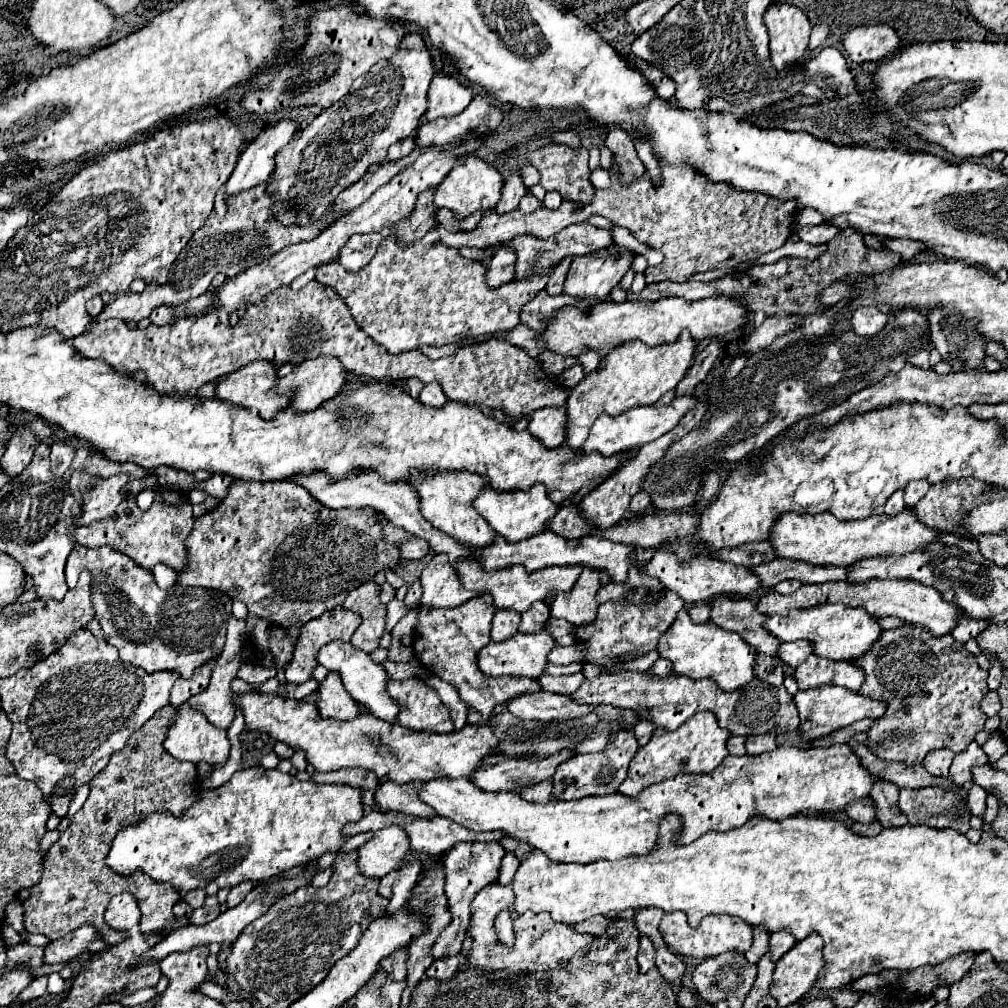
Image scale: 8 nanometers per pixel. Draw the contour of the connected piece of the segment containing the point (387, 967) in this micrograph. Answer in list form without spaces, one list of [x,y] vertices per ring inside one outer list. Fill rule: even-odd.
[[[397,950],[391,956],[387,956],[379,964],[379,968],[387,974],[389,980],[395,980],[395,982],[405,980],[405,950]]]

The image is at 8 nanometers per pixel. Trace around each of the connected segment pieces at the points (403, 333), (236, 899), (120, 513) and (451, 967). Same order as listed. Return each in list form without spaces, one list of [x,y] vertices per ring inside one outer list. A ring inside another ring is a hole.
[[[427,232],[421,244],[413,244],[413,248],[397,248],[393,240],[385,238],[381,242],[381,248],[373,256],[371,264],[367,264],[365,270],[359,270],[355,274],[341,268],[337,260],[327,262],[317,268],[315,280],[331,286],[341,296],[341,300],[345,300],[355,324],[367,336],[371,336],[377,344],[385,346],[391,354],[401,354],[401,352],[415,350],[421,346],[443,346],[443,344],[459,342],[463,338],[471,338],[477,334],[513,330],[519,324],[521,306],[529,302],[539,290],[545,288],[545,276],[549,274],[531,272],[527,278],[511,280],[499,288],[491,288],[485,282],[485,276],[487,276],[485,262],[463,258],[457,248],[449,248],[441,244],[439,240],[433,240],[433,234]]]
[[[241,882],[241,884],[233,886],[233,888],[229,890],[229,896],[227,896],[227,906],[229,906],[229,908],[233,908],[233,906],[241,904],[241,902],[243,902],[243,898],[245,898],[253,888],[255,888],[255,884],[253,884],[253,882]]]
[[[157,490],[155,502],[147,512],[141,512],[135,504],[135,500],[123,500],[117,510],[117,514],[89,526],[89,528],[77,528],[75,540],[81,546],[87,548],[99,548],[99,546],[111,546],[117,552],[123,552],[129,556],[137,566],[151,570],[155,564],[163,562],[175,570],[181,570],[181,564],[185,564],[185,540],[193,528],[193,512],[191,502],[187,496],[179,490]]]
[[[461,956],[455,958],[445,958],[445,960],[435,960],[429,968],[429,976],[437,978],[437,980],[451,980],[457,974],[459,964],[463,962]]]

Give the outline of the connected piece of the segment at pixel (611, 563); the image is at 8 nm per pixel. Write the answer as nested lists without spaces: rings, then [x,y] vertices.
[[[541,532],[541,536],[533,536],[533,540],[525,540],[525,544],[509,544],[505,538],[497,536],[497,544],[493,548],[485,548],[485,552],[479,552],[477,558],[485,560],[485,568],[505,568],[513,564],[525,566],[529,572],[541,570],[545,566],[565,566],[565,564],[585,564],[593,568],[605,568],[605,572],[615,582],[625,582],[627,570],[629,570],[629,554],[633,548],[625,548],[623,544],[613,544],[609,540],[601,538],[583,538],[583,540],[569,540],[555,532]]]

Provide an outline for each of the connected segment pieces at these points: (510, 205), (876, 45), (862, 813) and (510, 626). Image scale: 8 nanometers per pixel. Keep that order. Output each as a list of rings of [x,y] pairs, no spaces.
[[[517,172],[511,174],[511,176],[505,180],[505,186],[503,186],[503,192],[501,192],[501,200],[497,202],[495,212],[497,212],[497,214],[507,214],[509,210],[515,210],[517,204],[519,204],[519,200],[521,200],[521,196],[523,196],[525,192],[527,192],[527,190],[525,190],[525,186],[523,186],[519,174],[517,174]]]
[[[889,24],[877,26],[859,26],[845,34],[843,46],[847,56],[857,62],[875,62],[889,56],[901,44],[901,36]]]
[[[871,798],[853,802],[845,812],[849,814],[851,820],[861,822],[861,824],[869,824],[869,822],[873,822],[877,818],[877,808],[875,808],[875,802]]]
[[[497,610],[493,618],[493,628],[491,628],[491,640],[493,642],[503,642],[519,632],[521,624],[521,614],[513,610]]]

